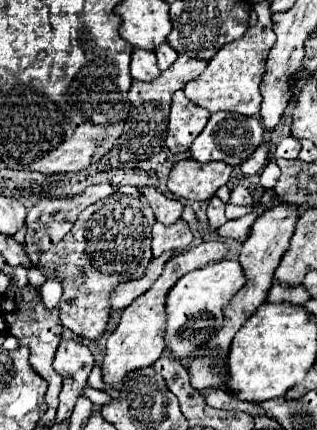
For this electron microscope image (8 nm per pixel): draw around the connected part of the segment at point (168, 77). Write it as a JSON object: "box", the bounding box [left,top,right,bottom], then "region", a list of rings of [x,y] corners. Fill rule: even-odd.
{"box":[118,56,208,162],"region":[[[178,56],[176,62],[168,70],[164,70],[158,78],[154,78],[152,82],[132,80],[132,86],[130,86],[130,92],[128,92],[128,96],[130,96],[130,114],[128,114],[124,134],[118,140],[122,162],[142,162],[142,160],[146,160],[146,158],[150,158],[150,156],[154,156],[162,150],[162,146],[166,142],[166,126],[168,126],[172,94],[176,90],[180,90],[186,82],[198,78],[204,72],[206,66],[208,66],[206,60]]]}

